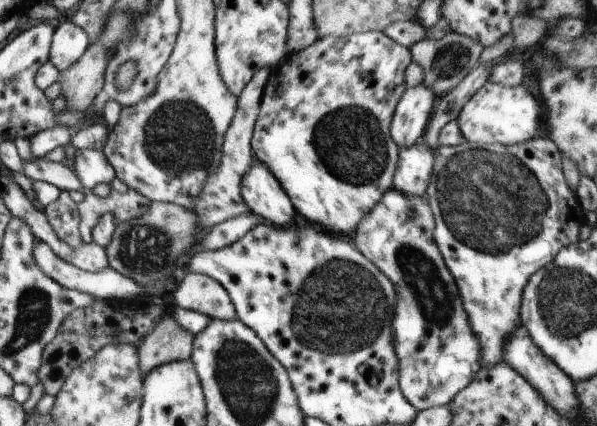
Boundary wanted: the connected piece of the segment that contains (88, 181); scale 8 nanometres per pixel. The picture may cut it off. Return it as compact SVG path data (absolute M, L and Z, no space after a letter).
M76 150L72 170L86 190L92 190L100 182L112 184L116 178L115 170L103 150Z

